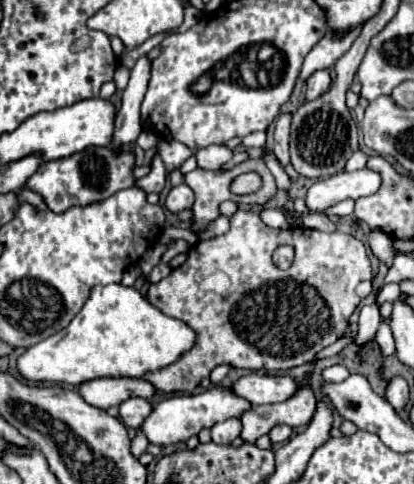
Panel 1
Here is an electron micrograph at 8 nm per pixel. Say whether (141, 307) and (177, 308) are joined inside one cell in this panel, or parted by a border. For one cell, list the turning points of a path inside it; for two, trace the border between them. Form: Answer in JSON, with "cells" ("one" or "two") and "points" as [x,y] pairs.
{"cells":"two","points":[[143,378],[149,372],[156,372],[180,360],[195,347],[197,341],[197,333],[190,326],[161,312],[159,308],[149,302],[146,296]]}

